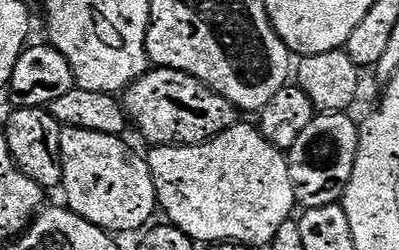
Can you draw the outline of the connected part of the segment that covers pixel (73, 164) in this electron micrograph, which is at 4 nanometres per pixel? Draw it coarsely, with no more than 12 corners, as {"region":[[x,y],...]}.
{"region":[[61,128],[67,208],[109,231],[158,213],[119,136]]}

